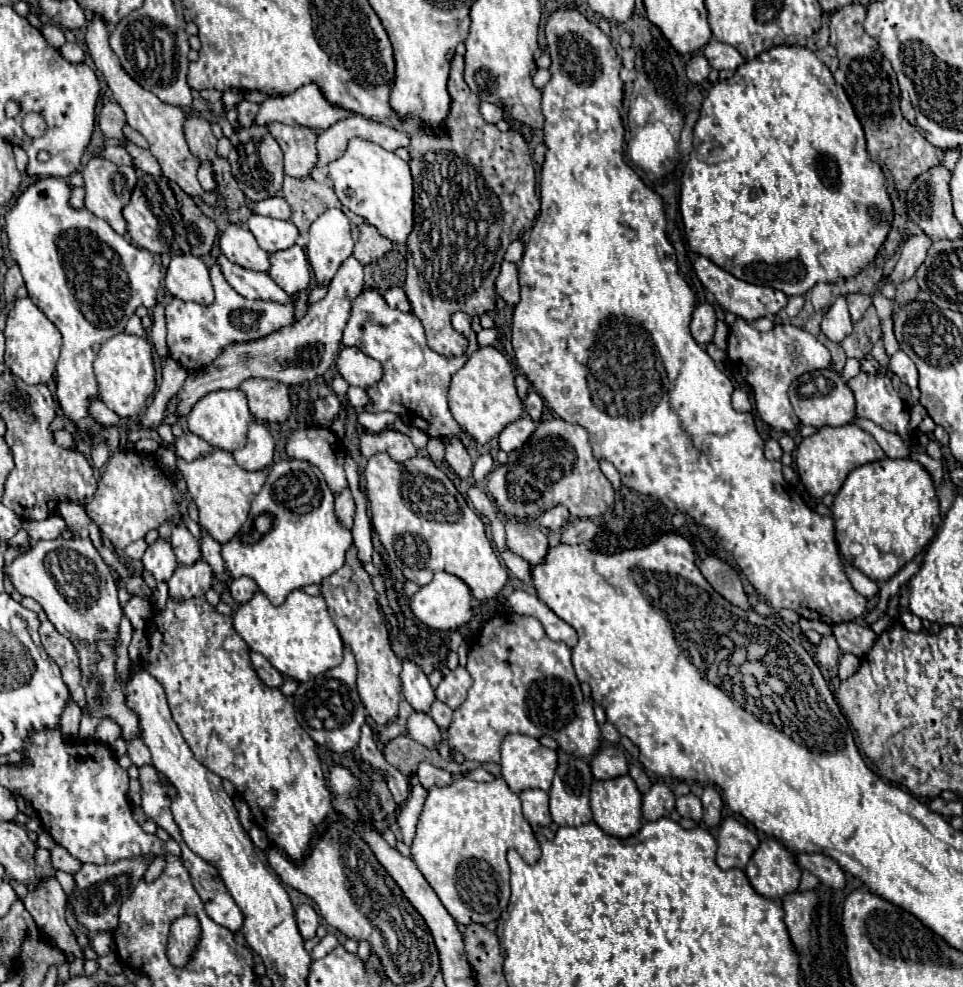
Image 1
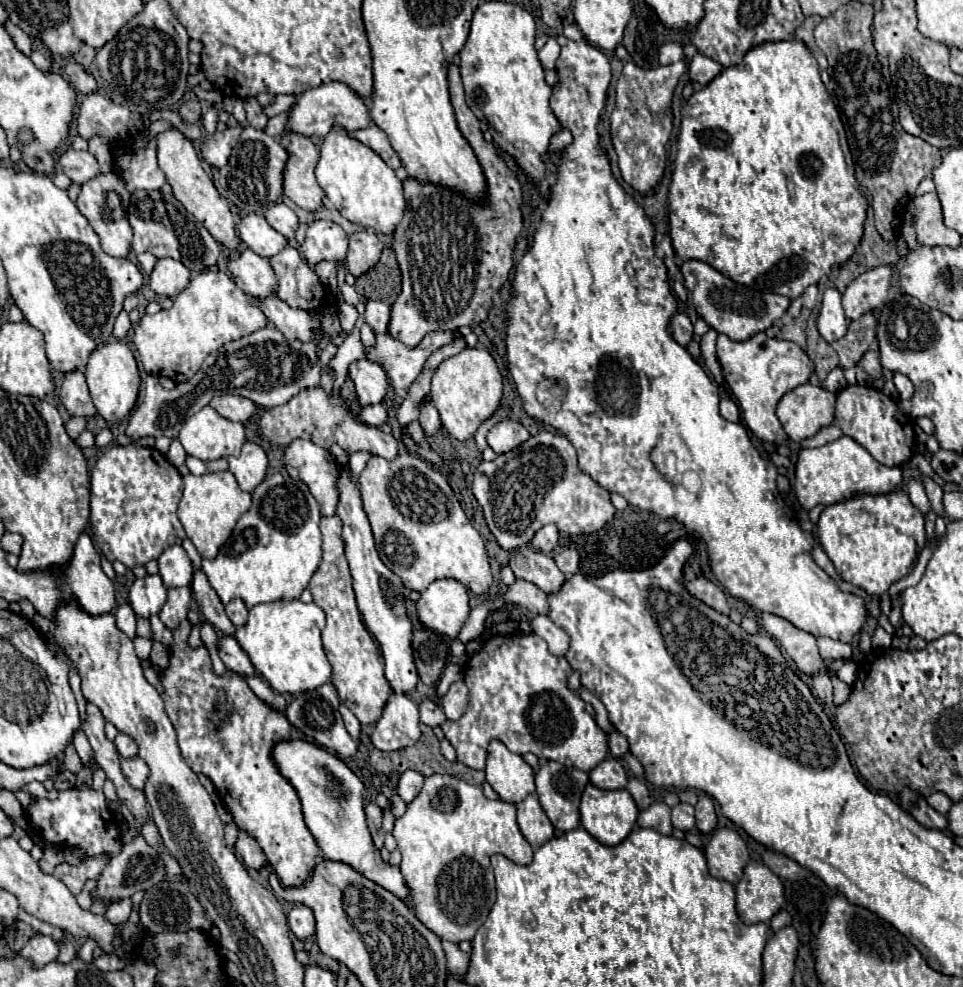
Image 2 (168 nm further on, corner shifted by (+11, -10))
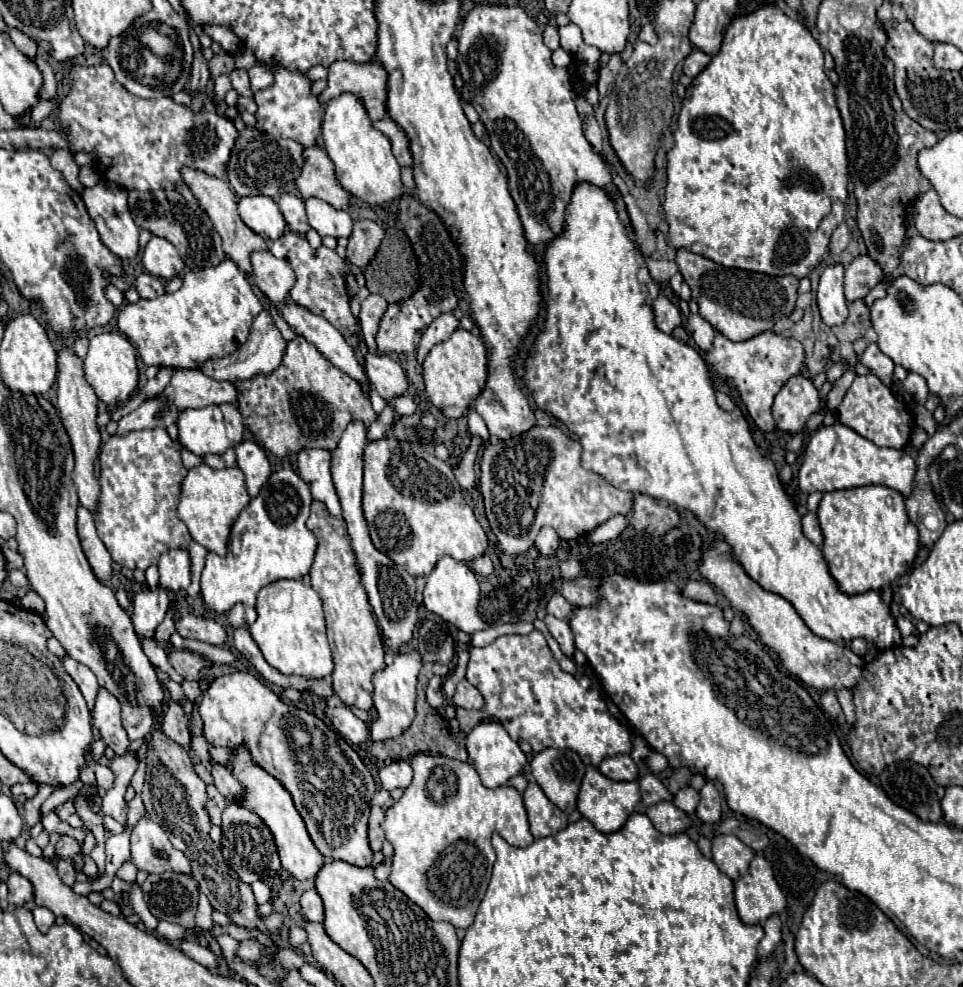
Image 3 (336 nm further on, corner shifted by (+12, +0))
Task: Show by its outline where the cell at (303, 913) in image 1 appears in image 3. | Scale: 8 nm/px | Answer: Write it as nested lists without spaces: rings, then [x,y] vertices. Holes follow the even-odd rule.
[[[306,890],[300,898],[300,914],[308,918],[310,922],[322,922],[324,920],[324,906],[316,890]]]

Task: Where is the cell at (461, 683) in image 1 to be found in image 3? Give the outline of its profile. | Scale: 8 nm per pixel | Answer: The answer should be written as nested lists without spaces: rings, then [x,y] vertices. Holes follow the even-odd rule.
[[[460,680],[452,696],[452,704],[466,710],[478,710],[484,704],[484,700],[482,700],[482,694],[468,680]]]

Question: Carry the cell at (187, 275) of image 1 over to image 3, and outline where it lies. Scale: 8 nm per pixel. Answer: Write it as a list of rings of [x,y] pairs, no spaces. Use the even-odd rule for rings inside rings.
[[[152,236],[148,246],[144,248],[142,264],[148,274],[162,278],[162,280],[176,278],[184,270],[184,262],[182,262],[178,250],[168,240],[158,238],[158,236]]]

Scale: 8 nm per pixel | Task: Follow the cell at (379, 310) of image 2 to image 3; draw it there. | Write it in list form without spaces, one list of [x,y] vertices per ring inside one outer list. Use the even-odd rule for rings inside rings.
[[[370,294],[366,300],[362,300],[362,308],[360,308],[360,328],[362,328],[362,340],[368,346],[368,352],[376,352],[376,330],[380,324],[380,318],[384,316],[388,302],[384,298],[380,298],[380,294]]]

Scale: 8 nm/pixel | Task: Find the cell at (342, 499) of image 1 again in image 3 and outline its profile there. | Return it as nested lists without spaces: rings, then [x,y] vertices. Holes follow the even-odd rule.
[[[312,502],[312,514],[308,528],[318,538],[318,550],[312,562],[310,580],[312,588],[324,602],[324,618],[328,628],[328,644],[334,656],[332,686],[346,706],[358,706],[362,710],[372,708],[372,674],[384,670],[384,644],[376,620],[372,616],[364,588],[360,586],[360,572],[354,552],[348,542],[346,524],[332,516],[322,502]]]

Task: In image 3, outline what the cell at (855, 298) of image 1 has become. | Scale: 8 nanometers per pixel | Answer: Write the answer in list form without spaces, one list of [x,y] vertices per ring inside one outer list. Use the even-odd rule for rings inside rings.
[[[858,256],[848,268],[846,268],[846,278],[844,278],[844,292],[846,300],[862,300],[870,288],[874,288],[880,282],[880,266],[872,262],[868,256]]]

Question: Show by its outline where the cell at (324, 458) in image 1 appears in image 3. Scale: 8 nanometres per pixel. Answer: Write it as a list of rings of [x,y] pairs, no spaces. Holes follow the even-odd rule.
[[[304,448],[298,452],[298,474],[300,478],[310,484],[312,498],[326,504],[332,516],[340,516],[340,502],[330,478],[330,452]]]

